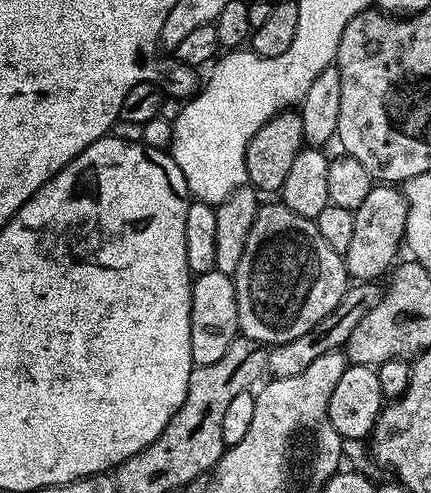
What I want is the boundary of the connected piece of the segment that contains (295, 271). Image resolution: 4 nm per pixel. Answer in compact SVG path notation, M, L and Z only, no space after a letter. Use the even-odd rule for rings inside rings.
M279 200L264 201L260 205L233 277L237 292L240 335L264 343L268 347L297 340L305 336L305 332L321 324L325 316L329 316L337 309L341 296L349 285L344 255L325 244L325 236L321 236L312 219L297 216L297 212L293 212Z

